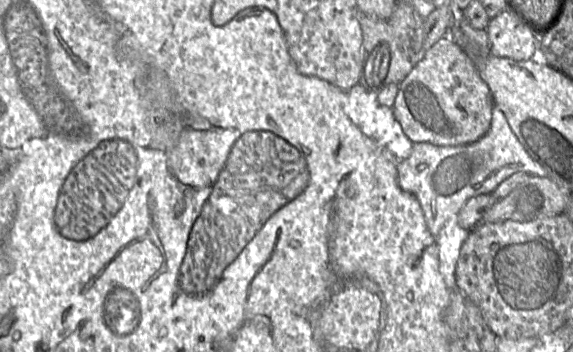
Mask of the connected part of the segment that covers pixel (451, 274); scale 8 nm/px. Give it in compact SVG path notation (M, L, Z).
M457 215L447 220L436 238L439 251L439 271L448 288L456 288L456 265L461 247L469 231L458 223Z

